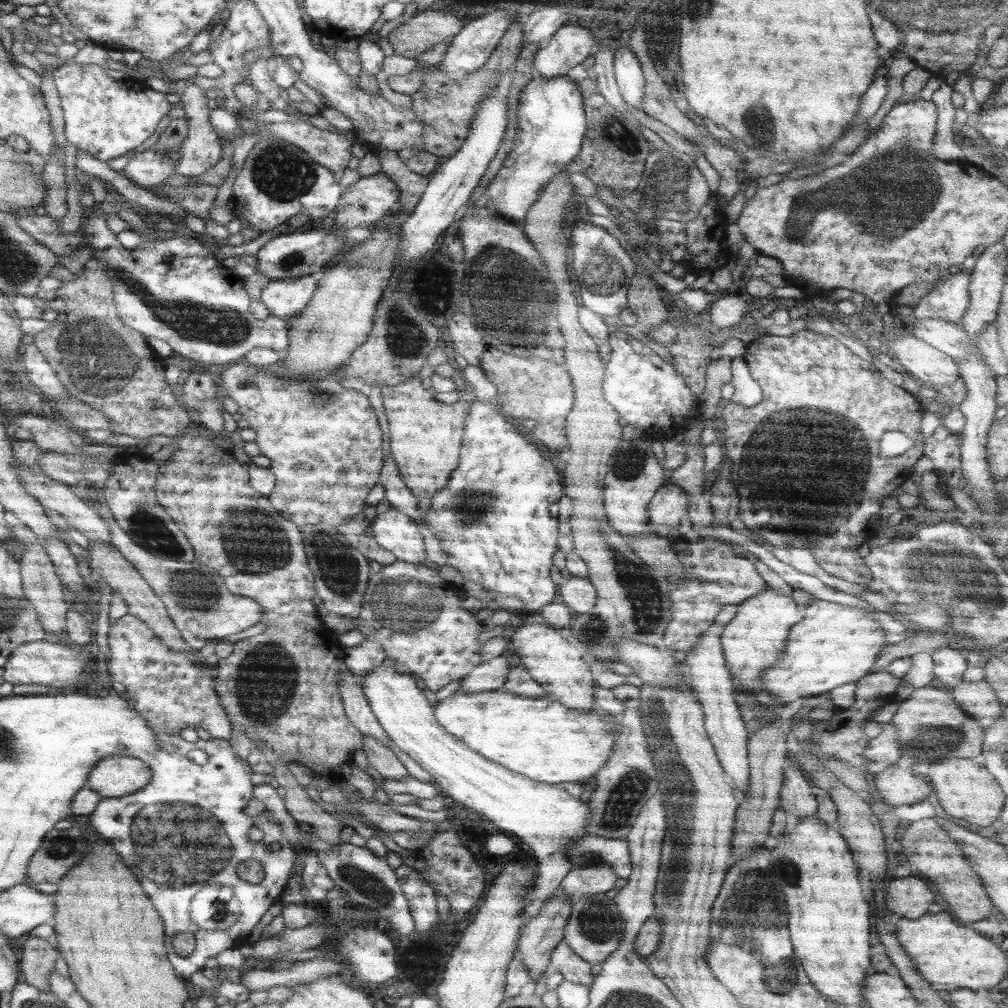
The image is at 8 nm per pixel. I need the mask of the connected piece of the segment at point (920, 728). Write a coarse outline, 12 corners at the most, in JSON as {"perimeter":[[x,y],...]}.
{"perimeter":[[916,688],[890,724],[901,756],[974,758],[984,729],[952,694]]}

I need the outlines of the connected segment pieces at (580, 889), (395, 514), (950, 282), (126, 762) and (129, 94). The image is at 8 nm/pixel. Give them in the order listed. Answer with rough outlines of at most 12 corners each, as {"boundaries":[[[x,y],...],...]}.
{"boundaries":[[[607,865],[570,869],[566,897],[612,894],[618,877]],[[398,510],[374,518],[372,536],[398,560],[426,558],[418,525]],[[968,273],[947,275],[914,305],[913,319],[958,323]],[[110,755],[87,785],[101,798],[139,791],[150,779],[144,761]],[[98,64],[52,72],[66,142],[102,162],[173,114],[140,76]]]}

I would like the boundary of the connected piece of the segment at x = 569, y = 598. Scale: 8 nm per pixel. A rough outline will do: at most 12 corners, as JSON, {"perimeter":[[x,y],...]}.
{"perimeter":[[587,578],[564,579],[560,602],[575,615],[590,612],[597,601]]}

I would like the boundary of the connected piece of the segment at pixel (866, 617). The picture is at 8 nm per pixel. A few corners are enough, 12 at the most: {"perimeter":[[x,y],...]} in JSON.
{"perimeter":[[813,599],[760,682],[772,700],[856,683],[882,650],[869,612]]}

